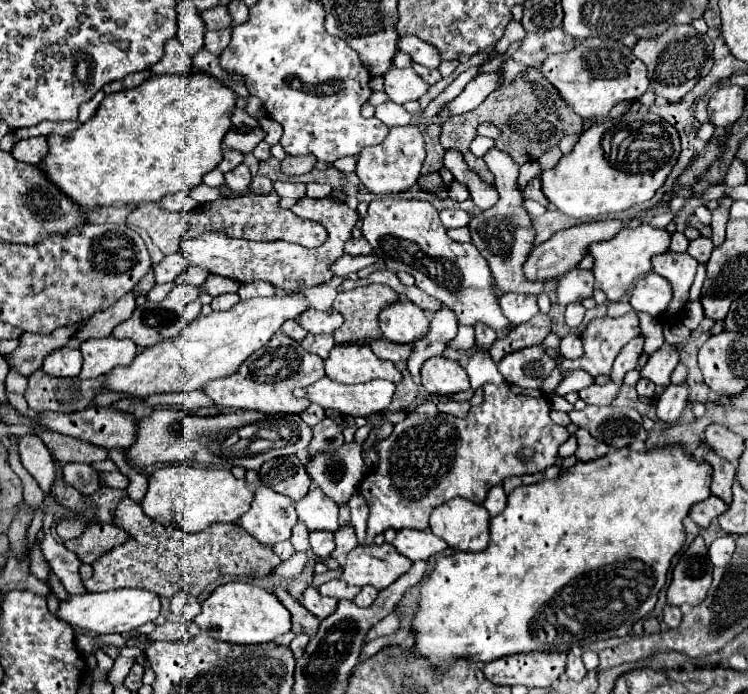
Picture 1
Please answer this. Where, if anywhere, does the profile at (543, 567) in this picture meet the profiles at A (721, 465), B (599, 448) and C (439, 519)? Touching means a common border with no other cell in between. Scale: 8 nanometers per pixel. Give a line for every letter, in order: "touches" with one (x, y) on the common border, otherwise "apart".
A: touches (710, 474)
B: touches (594, 459)
C: touches (485, 547)

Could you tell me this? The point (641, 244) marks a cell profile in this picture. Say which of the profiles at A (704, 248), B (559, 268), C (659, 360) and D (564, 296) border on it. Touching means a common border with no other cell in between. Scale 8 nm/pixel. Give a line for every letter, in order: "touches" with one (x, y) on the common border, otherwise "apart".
A: apart
B: touches (605, 239)
C: apart
D: touches (593, 278)

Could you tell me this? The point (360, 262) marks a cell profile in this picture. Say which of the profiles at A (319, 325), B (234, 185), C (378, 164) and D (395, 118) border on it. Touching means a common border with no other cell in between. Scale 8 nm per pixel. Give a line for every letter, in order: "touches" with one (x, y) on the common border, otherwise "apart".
A: apart
B: apart
C: apart
D: apart

